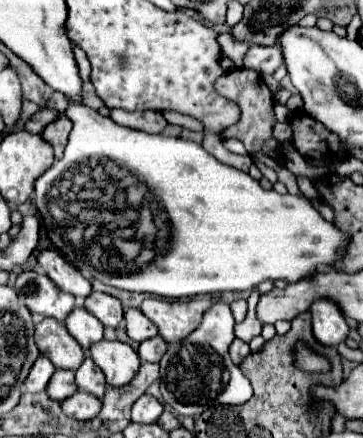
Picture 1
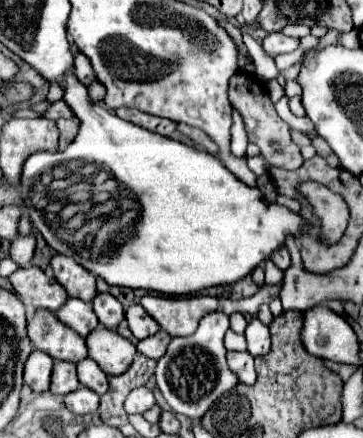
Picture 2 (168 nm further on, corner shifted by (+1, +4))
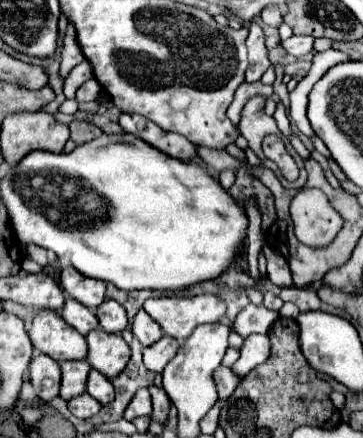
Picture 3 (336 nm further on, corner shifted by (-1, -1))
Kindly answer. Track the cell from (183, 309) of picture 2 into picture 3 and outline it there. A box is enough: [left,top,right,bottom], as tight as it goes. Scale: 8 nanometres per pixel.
[144,295,226,341]

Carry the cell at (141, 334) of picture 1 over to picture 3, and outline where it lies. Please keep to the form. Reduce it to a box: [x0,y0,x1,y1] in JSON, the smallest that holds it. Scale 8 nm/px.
[132,309,164,347]

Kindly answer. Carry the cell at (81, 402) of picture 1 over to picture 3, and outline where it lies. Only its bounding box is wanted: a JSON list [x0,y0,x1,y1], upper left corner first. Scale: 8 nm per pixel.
[68,393,100,419]

